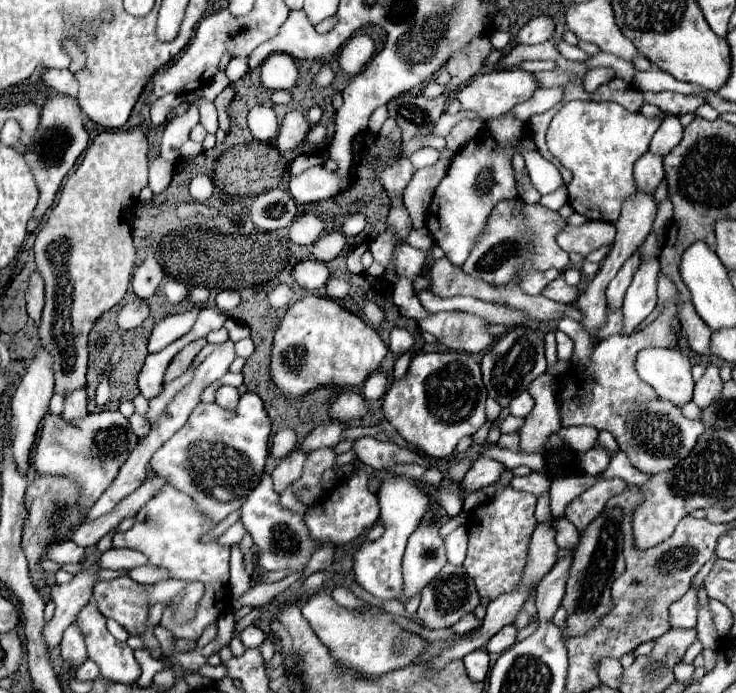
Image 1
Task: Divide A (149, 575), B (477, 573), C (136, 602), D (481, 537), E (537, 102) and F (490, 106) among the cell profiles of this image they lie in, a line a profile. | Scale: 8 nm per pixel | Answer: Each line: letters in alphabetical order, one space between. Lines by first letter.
A
B D
C
E
F

